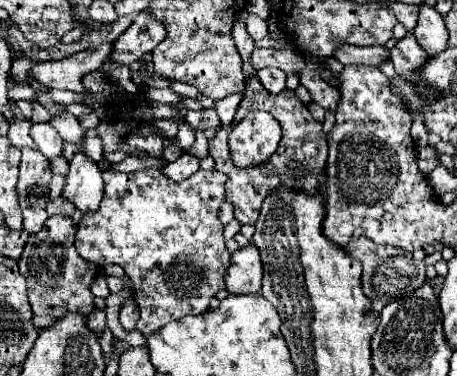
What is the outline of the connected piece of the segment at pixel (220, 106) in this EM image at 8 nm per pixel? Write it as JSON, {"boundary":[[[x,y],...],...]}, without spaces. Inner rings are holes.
{"boundary":[[[235,93],[235,95],[229,95],[227,99],[221,99],[215,103],[215,111],[223,125],[231,125],[233,117],[237,113],[237,107],[239,107],[239,99],[241,99],[241,93]]]}

